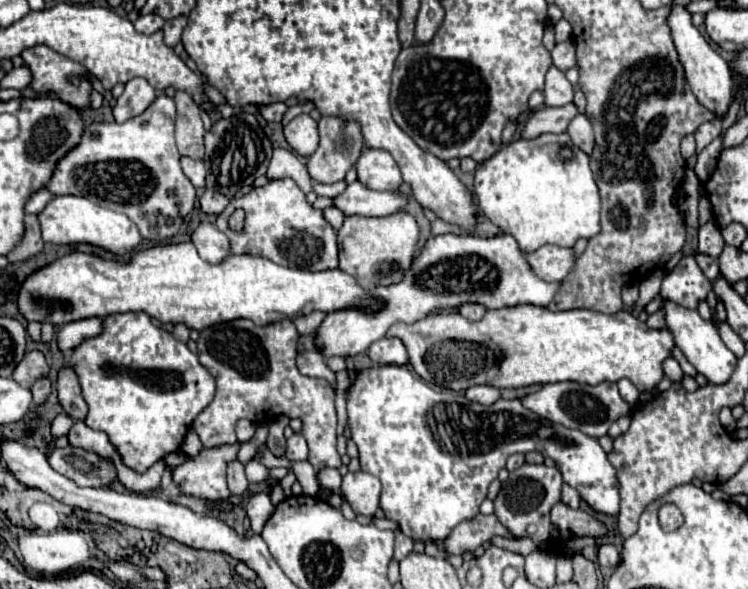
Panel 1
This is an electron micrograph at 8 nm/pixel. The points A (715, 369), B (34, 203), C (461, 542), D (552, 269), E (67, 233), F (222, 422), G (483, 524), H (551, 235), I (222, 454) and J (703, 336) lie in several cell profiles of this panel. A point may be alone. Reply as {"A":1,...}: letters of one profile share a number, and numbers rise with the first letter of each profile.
{"A":1,"B":2,"C":3,"D":4,"E":5,"F":6,"G":3,"H":7,"I":8,"J":1}

